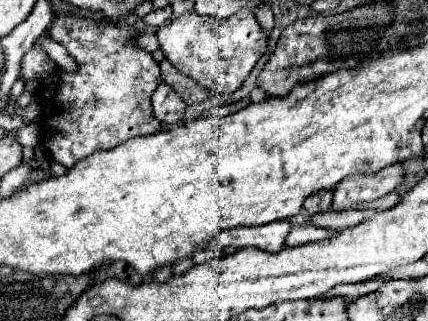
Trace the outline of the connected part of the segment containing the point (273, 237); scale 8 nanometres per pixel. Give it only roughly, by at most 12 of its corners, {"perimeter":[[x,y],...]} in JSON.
{"perimeter":[[287,220],[261,228],[221,232],[221,244],[279,252],[291,230]]}

